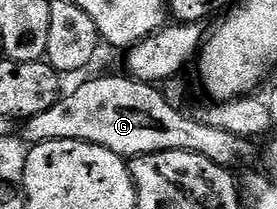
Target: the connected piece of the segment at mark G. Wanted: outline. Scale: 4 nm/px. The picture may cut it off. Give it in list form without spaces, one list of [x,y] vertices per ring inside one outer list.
[[[127,74],[96,76],[78,85],[69,96],[61,95],[50,110],[23,121],[25,145],[81,140],[125,158],[151,152],[193,152],[229,170],[255,166],[255,143],[249,137],[218,130],[218,126],[210,126],[197,117],[195,120],[176,108],[179,107],[155,84],[143,84]]]

